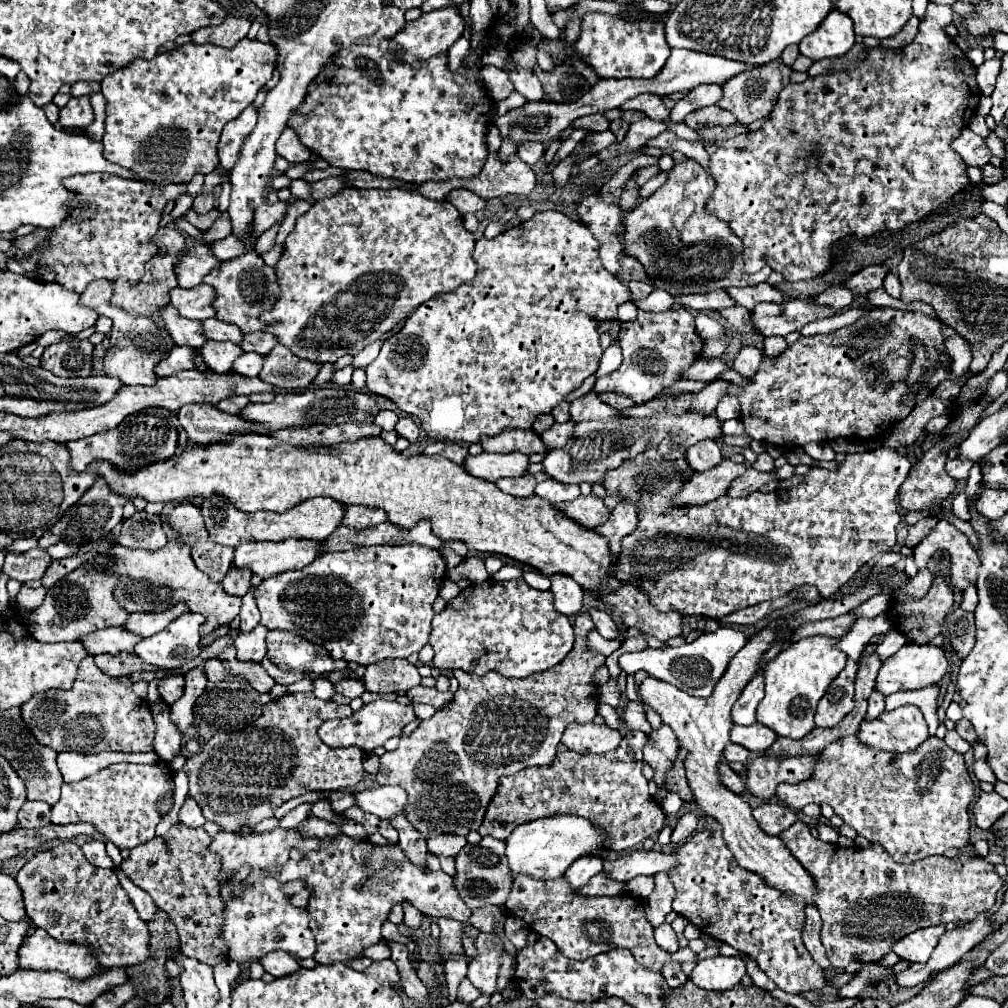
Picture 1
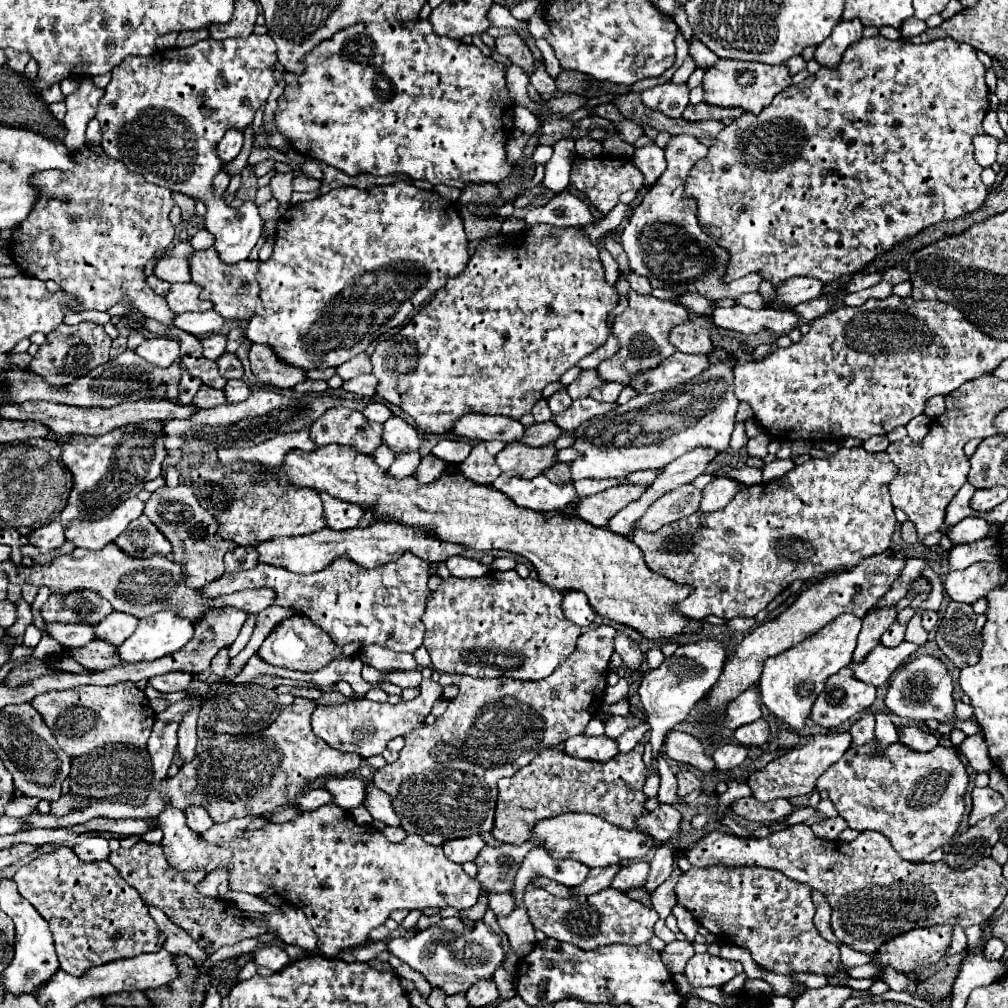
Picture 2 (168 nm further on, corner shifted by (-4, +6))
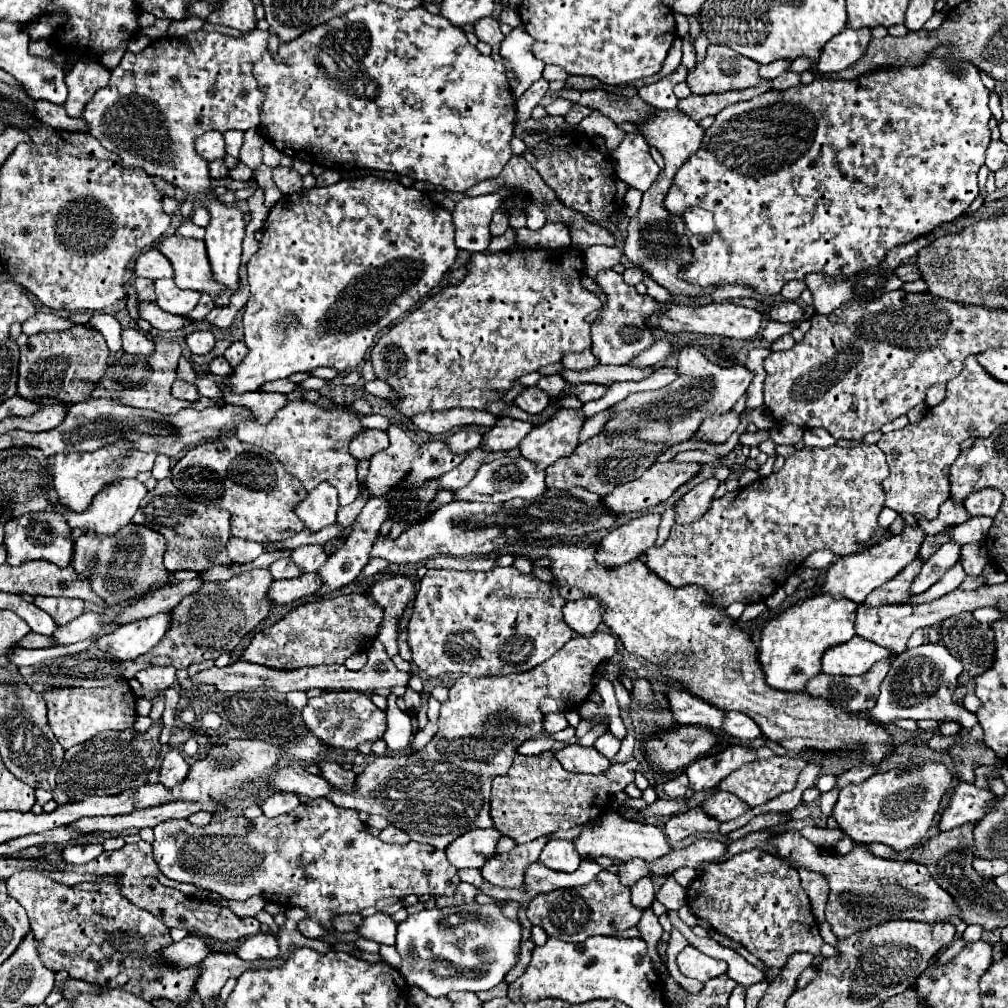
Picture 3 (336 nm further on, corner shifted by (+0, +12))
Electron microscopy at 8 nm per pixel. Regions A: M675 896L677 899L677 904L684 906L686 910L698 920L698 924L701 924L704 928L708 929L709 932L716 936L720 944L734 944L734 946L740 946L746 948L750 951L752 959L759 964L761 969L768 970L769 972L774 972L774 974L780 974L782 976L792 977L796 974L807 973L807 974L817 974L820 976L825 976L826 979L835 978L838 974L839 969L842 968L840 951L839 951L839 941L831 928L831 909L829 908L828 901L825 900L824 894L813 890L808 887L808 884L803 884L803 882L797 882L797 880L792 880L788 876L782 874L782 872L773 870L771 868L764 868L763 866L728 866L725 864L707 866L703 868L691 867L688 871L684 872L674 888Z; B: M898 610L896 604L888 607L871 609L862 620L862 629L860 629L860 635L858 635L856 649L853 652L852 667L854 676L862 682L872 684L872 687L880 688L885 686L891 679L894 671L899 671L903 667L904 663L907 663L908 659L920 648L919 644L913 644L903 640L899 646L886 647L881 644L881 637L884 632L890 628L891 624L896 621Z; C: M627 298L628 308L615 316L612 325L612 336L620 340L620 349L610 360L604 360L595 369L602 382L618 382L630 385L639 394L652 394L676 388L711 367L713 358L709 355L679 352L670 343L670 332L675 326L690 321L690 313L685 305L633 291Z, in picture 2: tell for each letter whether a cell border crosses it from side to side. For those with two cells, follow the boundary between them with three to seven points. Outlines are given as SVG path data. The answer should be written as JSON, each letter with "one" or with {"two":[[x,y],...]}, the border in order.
{"A":{"two":[[813,890],[811,892],[811,900],[814,904],[812,923],[823,937],[838,944]]},"B":{"two":[[880,643],[871,650],[862,662],[854,662]]},"C":{"two":[[676,350],[658,366],[637,374],[629,384]]}}

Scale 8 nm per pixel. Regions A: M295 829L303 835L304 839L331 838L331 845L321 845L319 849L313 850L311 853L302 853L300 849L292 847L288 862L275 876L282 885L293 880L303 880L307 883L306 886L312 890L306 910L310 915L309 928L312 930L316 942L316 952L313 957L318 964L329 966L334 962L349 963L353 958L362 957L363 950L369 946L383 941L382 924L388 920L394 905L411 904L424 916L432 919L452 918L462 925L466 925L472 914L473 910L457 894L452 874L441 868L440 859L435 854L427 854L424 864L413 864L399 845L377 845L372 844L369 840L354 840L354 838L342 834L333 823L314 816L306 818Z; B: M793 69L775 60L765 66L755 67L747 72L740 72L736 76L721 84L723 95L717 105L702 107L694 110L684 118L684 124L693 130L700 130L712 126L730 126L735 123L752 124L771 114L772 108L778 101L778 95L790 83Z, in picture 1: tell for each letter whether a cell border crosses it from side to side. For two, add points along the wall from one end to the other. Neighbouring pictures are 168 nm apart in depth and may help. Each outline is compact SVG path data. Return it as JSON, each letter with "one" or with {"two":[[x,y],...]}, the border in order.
{"A":"one","B":{"two":[[717,106],[727,109],[737,122]]}}

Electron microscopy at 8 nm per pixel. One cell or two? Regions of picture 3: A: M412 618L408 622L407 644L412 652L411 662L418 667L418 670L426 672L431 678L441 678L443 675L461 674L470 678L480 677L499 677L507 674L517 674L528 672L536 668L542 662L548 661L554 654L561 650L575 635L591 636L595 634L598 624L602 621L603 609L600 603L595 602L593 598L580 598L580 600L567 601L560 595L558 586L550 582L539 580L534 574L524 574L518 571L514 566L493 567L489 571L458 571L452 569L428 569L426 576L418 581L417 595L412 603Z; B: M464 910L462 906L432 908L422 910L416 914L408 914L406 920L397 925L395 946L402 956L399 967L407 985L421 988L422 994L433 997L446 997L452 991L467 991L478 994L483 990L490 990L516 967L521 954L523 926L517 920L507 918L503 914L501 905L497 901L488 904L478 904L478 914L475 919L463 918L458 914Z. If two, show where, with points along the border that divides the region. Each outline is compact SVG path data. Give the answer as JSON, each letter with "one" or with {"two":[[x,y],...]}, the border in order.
{"A":{"two":[[567,601],[562,609],[562,618],[575,634]]},"B":"one"}

